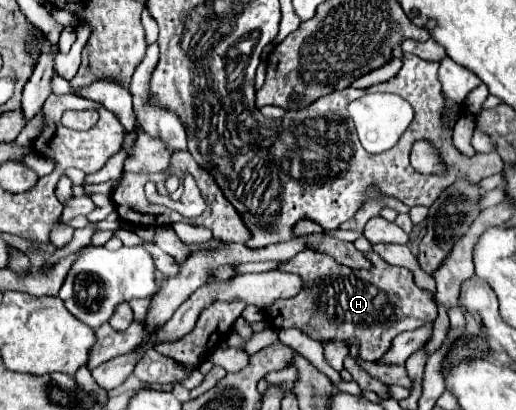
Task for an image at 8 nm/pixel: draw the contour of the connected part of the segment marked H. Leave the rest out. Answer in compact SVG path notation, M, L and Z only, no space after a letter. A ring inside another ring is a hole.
M310 249L300 251L296 257L280 263L278 271L300 275L302 281L304 281L304 287L300 289L300 293L296 297L278 299L272 305L268 305L264 309L266 323L270 327L276 327L276 329L298 329L298 331L306 333L310 339L320 341L320 343L324 343L324 341L342 341L344 345L350 345L350 341L356 339L360 357L364 361L378 361L382 357L382 353L386 353L386 349L390 347L390 341L398 333L414 331L414 329L434 321L436 315L438 315L438 309L436 309L432 293L426 291L426 289L420 289L414 283L414 275L412 275L410 269L388 265L376 253L372 255L372 265L374 267L370 271L350 269L350 267L344 267L344 265L336 263L330 255L310 251Z

